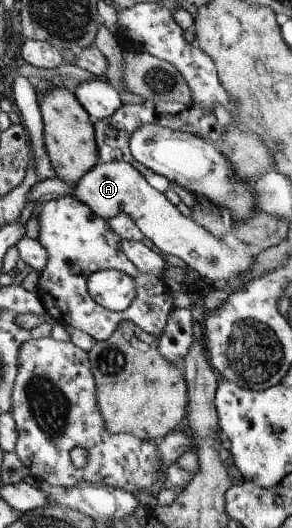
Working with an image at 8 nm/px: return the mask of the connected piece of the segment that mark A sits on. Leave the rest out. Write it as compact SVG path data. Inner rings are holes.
M124 161L98 162L75 184L65 183L56 176L38 181L36 185L32 185L32 193L28 193L27 203L51 201L62 195L76 197L94 215L104 220L124 213L140 229L141 236L151 241L152 246L163 254L182 260L196 278L204 277L213 285L225 284L236 279L239 273L248 271L256 259L256 255L246 251L246 245L243 242L234 247L228 246L225 241L218 241L216 237L212 237L191 218L181 215L164 194L152 189L144 177L132 165Z

